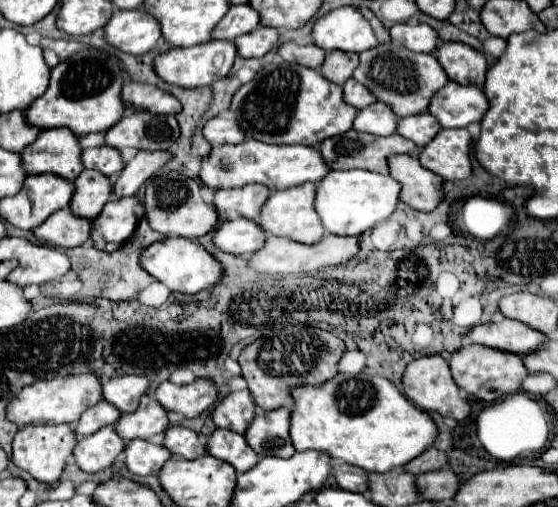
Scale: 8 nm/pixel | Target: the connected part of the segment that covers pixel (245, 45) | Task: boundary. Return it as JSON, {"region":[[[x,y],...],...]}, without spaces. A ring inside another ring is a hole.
{"region":[[[258,27],[252,33],[240,35],[234,39],[240,57],[264,57],[278,43],[278,29],[274,27]]]}

